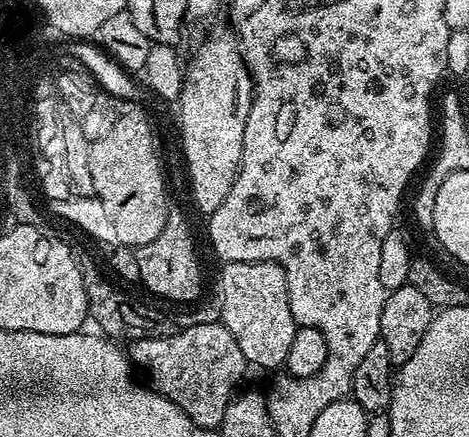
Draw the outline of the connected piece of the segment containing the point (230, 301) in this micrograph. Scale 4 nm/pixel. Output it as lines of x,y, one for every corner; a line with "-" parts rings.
229,261
219,273
218,320
237,339
248,366
275,369
286,366
297,328
289,307
285,271
272,261

